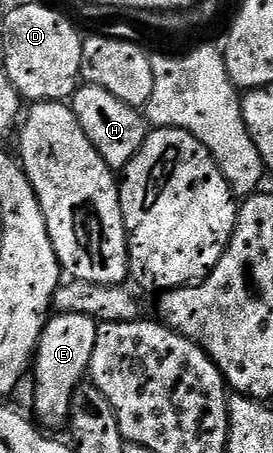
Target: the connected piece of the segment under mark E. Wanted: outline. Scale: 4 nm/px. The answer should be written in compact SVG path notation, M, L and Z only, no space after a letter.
M59 312L46 323L41 332L33 357L31 381L33 380L33 408L38 416L36 419L46 429L57 428L60 424L62 427L68 421L75 390L86 379L91 354L95 354L97 326L98 321L87 314Z

